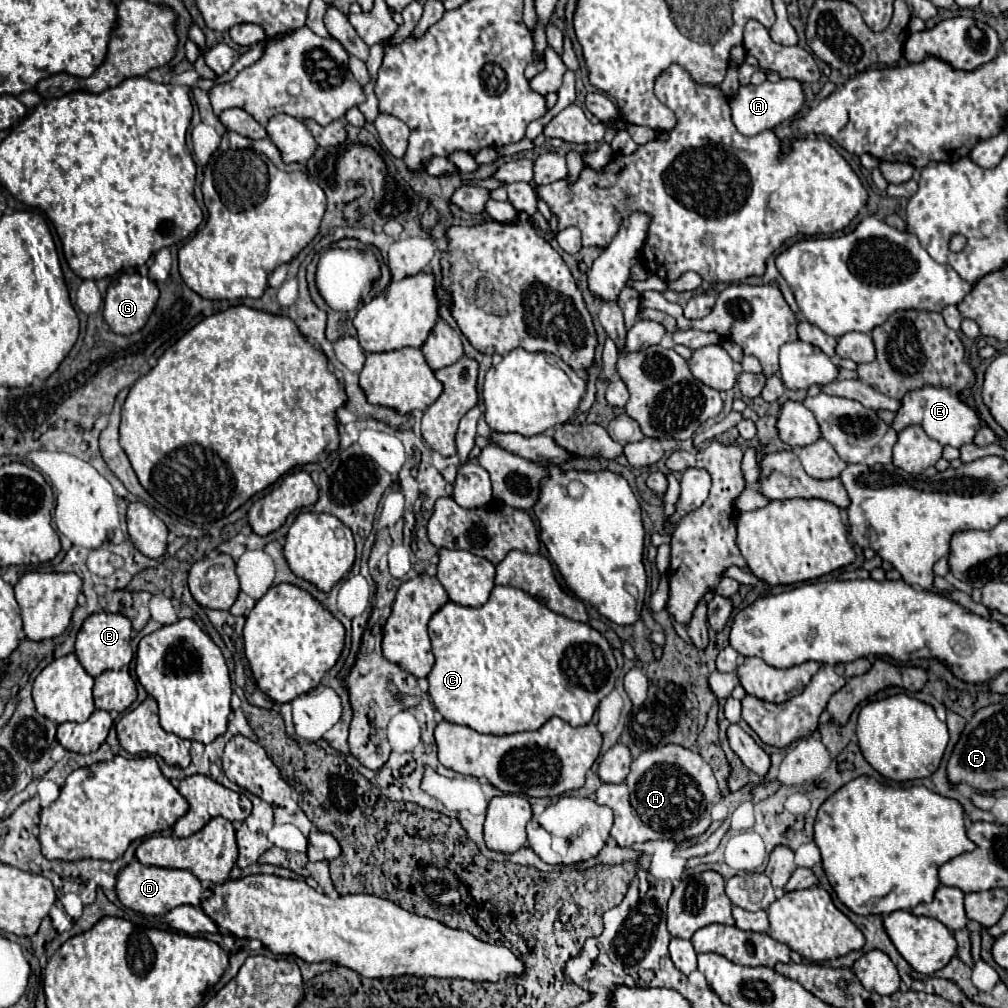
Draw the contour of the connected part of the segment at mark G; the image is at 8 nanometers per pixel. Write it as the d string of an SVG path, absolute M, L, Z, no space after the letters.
M123 273L117 283L107 289L103 317L119 335L131 335L143 329L159 299L155 281L139 273Z

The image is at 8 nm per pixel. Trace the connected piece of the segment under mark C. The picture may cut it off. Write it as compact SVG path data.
M495 587L489 601L477 609L451 601L445 603L429 621L429 637L435 655L435 665L427 675L431 701L447 721L479 733L535 731L551 717L559 717L573 727L587 725L601 699L615 689L621 673L611 645L597 629L551 611L545 603L517 587Z

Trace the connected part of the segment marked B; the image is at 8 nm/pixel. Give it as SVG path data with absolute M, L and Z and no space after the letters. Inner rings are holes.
M93 613L85 619L75 641L75 655L83 669L97 677L107 669L127 669L133 659L131 649L131 621L119 613Z

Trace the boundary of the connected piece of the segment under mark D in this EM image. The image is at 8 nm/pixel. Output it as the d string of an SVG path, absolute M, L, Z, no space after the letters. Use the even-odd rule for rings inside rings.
M133 861L119 871L115 891L125 907L147 915L165 915L177 905L199 905L201 899L211 895L211 891L205 889L205 885L191 871L147 867L139 861Z

